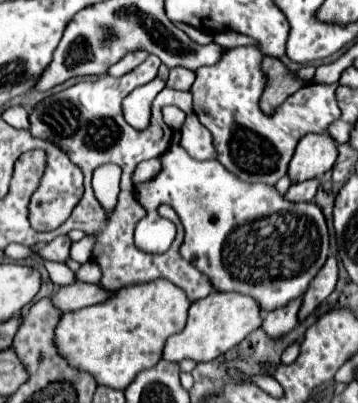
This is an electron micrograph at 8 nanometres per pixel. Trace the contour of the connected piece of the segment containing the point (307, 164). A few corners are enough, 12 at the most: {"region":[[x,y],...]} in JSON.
{"region":[[329,134],[297,144],[287,176],[293,184],[323,176],[337,160]]}

